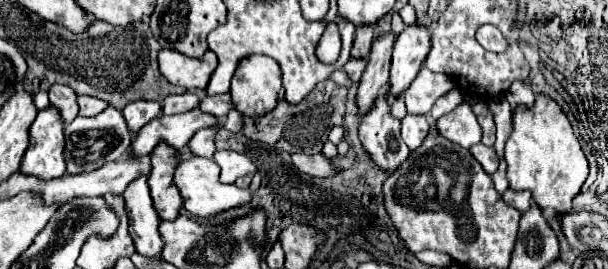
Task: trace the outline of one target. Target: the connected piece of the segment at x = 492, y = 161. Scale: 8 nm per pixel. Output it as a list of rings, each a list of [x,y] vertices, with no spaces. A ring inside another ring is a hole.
[[[475,144],[471,146],[471,154],[475,156],[475,160],[483,166],[483,170],[491,176],[495,174],[495,170],[499,168],[499,156],[495,152],[493,146],[485,146],[485,144]]]

